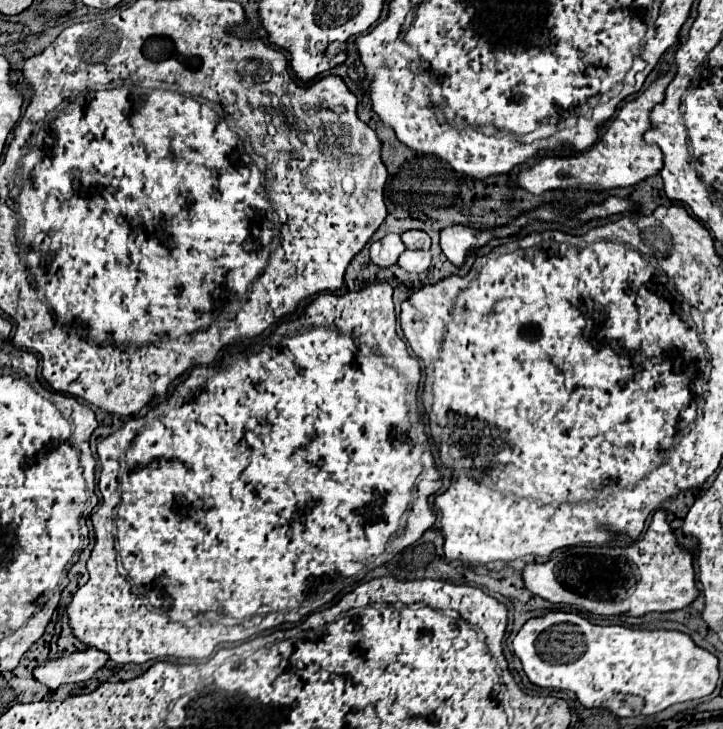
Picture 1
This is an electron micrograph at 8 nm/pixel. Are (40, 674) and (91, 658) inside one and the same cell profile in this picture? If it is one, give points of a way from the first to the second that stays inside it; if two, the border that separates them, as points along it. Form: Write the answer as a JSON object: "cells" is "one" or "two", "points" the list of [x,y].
{"cells":"one","points":[[65,670]]}

